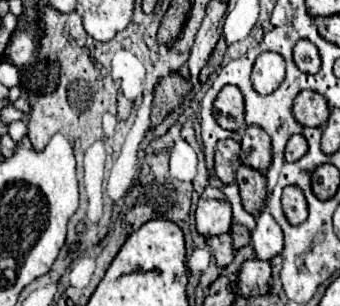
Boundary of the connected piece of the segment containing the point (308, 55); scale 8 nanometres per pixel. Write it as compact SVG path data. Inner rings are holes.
M300 40L294 46L294 62L306 74L314 74L322 66L322 60L318 56L318 48L314 44L310 44L310 40Z

